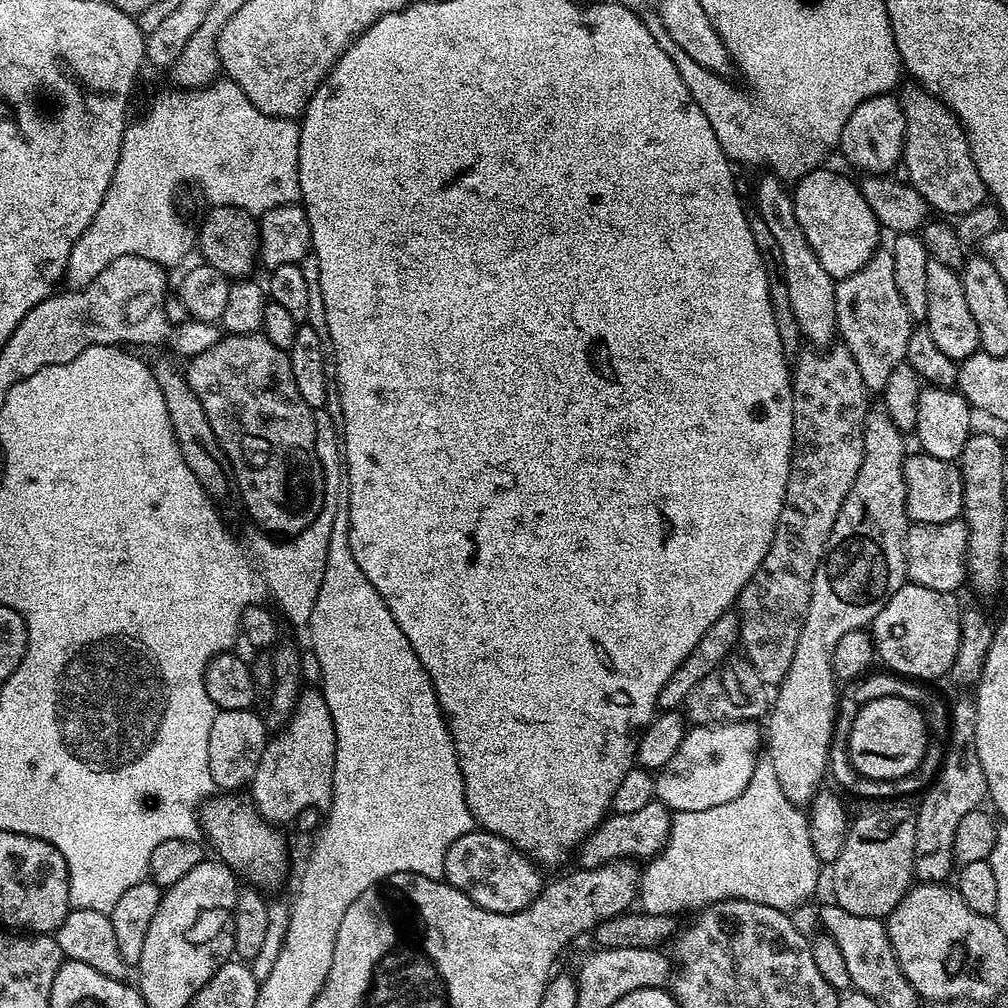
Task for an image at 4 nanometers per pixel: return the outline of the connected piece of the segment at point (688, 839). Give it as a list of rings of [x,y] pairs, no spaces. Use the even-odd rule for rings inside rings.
[[[760,762],[757,763],[746,790],[742,790],[742,794],[738,794],[738,798],[734,798],[734,802],[726,802],[722,806],[710,806],[710,810],[672,812],[672,829],[668,835],[666,846],[660,851],[659,856],[652,857],[651,860],[643,865],[640,875],[638,904],[643,911],[650,914],[662,914],[663,916],[681,914],[680,912],[686,911],[687,908],[699,910],[708,904],[722,902],[723,900],[749,900],[750,902],[765,904],[766,906],[793,910],[792,908],[806,903],[815,894],[816,887],[820,884],[820,871],[822,871],[822,865],[818,854],[814,854],[814,846],[810,842],[807,815],[797,805],[792,804],[790,798],[786,798],[786,794],[782,792],[782,786],[778,784],[778,777],[774,774],[774,766],[767,762]]]

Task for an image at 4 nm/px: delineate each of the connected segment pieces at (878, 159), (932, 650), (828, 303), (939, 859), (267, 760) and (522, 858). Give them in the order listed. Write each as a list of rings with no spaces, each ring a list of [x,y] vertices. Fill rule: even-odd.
[[[895,95],[875,96],[866,102],[862,102],[862,106],[858,106],[854,110],[854,114],[850,114],[850,122],[846,122],[846,130],[842,130],[842,138],[840,139],[839,151],[844,151],[844,156],[856,168],[861,168],[864,174],[888,174],[893,170],[895,164],[901,163],[904,154],[904,139],[906,138],[906,114],[904,113],[903,103],[899,99],[895,100]]]
[[[905,582],[872,619],[870,631],[876,656],[884,659],[893,673],[905,678],[932,682],[928,680],[947,677],[959,646],[962,604],[956,598],[951,592]]]
[[[765,173],[756,186],[756,206],[757,215],[766,222],[766,226],[773,232],[773,237],[777,239],[778,248],[782,250],[784,281],[787,283],[801,337],[807,343],[812,342],[813,347],[829,347],[838,332],[835,280],[823,269],[813,247],[806,239],[806,234],[802,231],[802,226],[798,223],[789,187],[780,177]]]
[[[971,695],[964,696],[956,705],[954,703],[951,705],[944,760],[935,780],[919,797],[920,809],[917,807],[914,812],[916,817],[914,876],[917,881],[938,884],[947,881],[953,875],[954,836],[957,833],[958,822],[961,822],[970,811],[979,809],[985,803],[988,787],[986,774],[982,774],[982,761],[978,759],[977,726],[976,702]]]
[[[316,690],[301,691],[294,714],[262,750],[261,760],[250,783],[250,799],[261,818],[269,824],[285,826],[291,825],[302,810],[327,809],[332,803],[335,761],[334,718],[330,718],[323,695]]]
[[[473,830],[462,834],[462,838],[455,840],[450,850],[446,850],[443,879],[462,890],[462,894],[466,894],[470,902],[482,906],[482,910],[490,910],[494,914],[514,914],[531,908],[544,891],[546,877],[540,872],[543,872],[541,865],[529,858],[526,853],[518,851],[506,838],[493,832]]]

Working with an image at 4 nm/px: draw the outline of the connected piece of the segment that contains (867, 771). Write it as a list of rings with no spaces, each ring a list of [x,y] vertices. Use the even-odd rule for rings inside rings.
[[[887,696],[859,705],[850,730],[849,760],[854,770],[870,779],[898,779],[918,768],[930,741],[924,713],[906,698]]]

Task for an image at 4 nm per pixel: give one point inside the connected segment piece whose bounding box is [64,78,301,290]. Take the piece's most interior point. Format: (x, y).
(214, 137)

